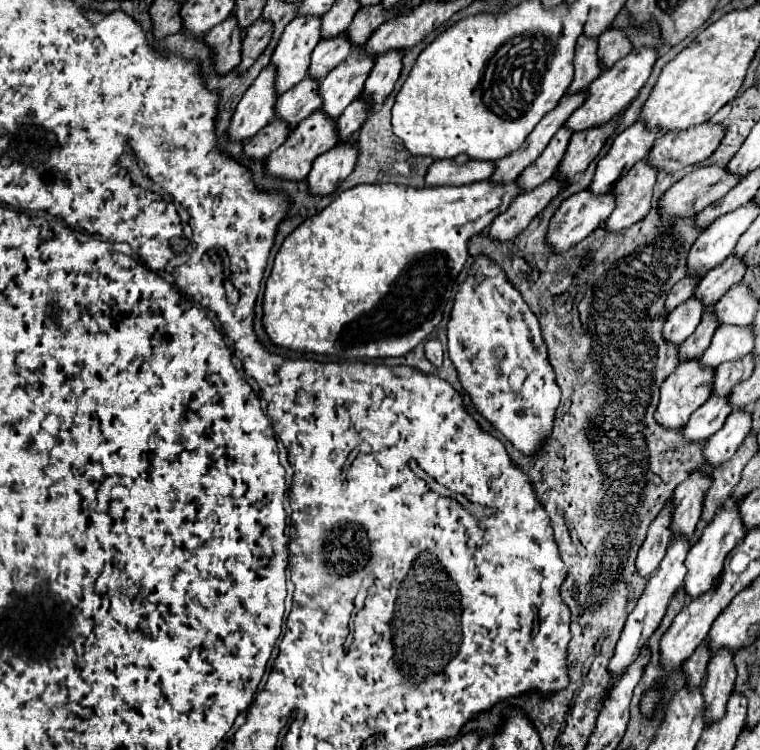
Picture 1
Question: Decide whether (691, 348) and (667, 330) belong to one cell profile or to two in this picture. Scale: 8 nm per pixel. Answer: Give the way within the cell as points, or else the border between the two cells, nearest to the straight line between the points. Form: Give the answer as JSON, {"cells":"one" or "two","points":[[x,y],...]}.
{"cells":"two","points":[[678,346],[694,333],[696,327],[700,324],[705,308]]}

